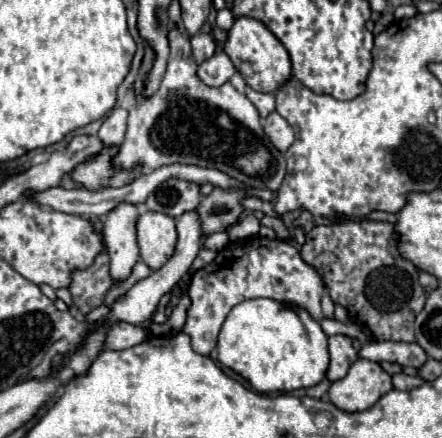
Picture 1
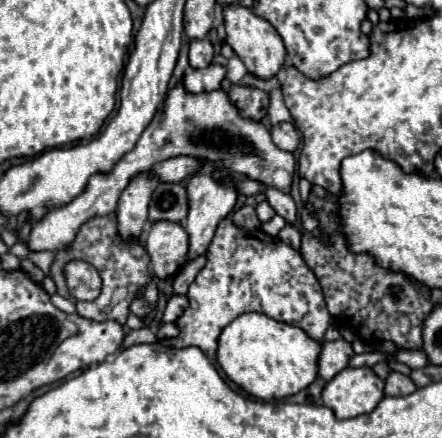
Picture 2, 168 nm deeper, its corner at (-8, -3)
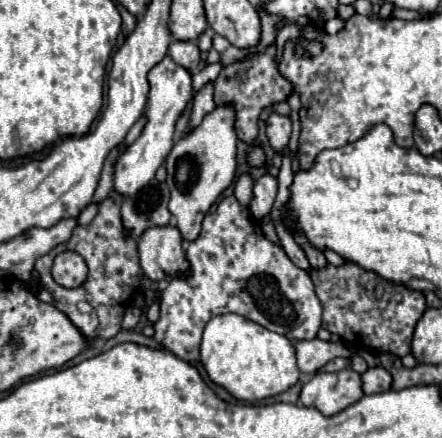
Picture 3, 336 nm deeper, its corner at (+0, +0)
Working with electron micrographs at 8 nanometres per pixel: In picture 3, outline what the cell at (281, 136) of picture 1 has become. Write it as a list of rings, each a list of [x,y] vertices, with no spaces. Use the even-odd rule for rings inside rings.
[[[272,113],[270,119],[268,119],[268,127],[266,127],[266,135],[268,135],[268,141],[270,145],[274,147],[276,151],[276,165],[280,167],[280,155],[282,155],[282,149],[288,145],[288,139],[290,139],[290,133],[292,133],[292,123],[288,117],[284,115],[278,115],[278,113]]]

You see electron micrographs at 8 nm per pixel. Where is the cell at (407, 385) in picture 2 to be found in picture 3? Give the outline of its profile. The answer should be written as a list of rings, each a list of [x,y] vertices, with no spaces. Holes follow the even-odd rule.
[[[374,367],[374,369],[368,369],[364,371],[362,375],[362,391],[366,395],[372,395],[372,393],[384,393],[390,389],[392,385],[392,377],[386,369],[382,367]]]

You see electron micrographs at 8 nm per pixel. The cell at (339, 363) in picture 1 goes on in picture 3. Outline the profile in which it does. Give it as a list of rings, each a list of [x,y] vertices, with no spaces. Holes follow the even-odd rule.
[[[310,339],[310,341],[296,341],[296,363],[302,373],[316,373],[320,367],[324,367],[328,361],[334,357],[348,357],[352,351],[344,343],[332,343],[332,341],[320,341],[320,339]]]

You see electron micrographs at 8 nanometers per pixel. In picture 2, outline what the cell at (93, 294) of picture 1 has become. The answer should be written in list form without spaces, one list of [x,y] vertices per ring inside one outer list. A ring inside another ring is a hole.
[[[110,212],[106,216],[94,216],[90,218],[88,222],[82,224],[82,228],[78,230],[72,246],[68,250],[58,250],[56,252],[56,258],[50,266],[50,276],[54,278],[56,282],[56,288],[58,288],[58,294],[72,300],[76,304],[76,310],[80,316],[88,318],[88,320],[96,320],[96,322],[102,322],[102,320],[118,320],[118,322],[126,322],[126,316],[130,314],[128,312],[128,304],[132,302],[132,298],[136,296],[138,290],[144,290],[144,286],[148,284],[150,280],[150,270],[148,270],[148,264],[150,264],[150,258],[146,256],[144,248],[140,246],[140,242],[132,240],[128,244],[124,244],[116,232],[116,214]],[[72,260],[82,260],[82,262],[88,262],[92,264],[98,272],[100,272],[100,278],[104,282],[102,286],[102,294],[92,300],[92,302],[80,302],[80,300],[74,300],[70,294],[68,294],[68,284],[66,284],[66,272],[64,272],[64,266]],[[118,288],[124,288],[126,290],[126,298],[120,300],[120,302],[114,302],[114,292]],[[110,306],[110,312],[104,312],[104,308]]]

